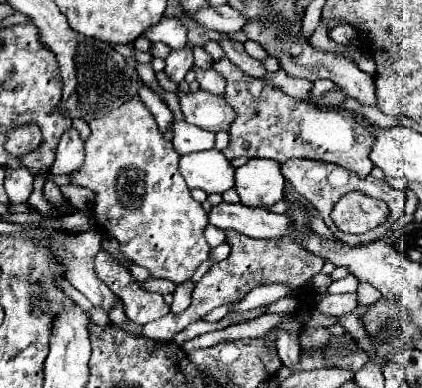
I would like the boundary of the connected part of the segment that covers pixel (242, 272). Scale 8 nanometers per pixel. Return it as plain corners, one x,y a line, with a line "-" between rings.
225,232
225,234
227,234
227,242
231,244
231,254
225,260
213,264
211,270
195,284
191,306
181,314
167,314
161,320
145,324
143,336
155,340
171,340
177,332
181,332
191,322
201,320
213,308
245,298
247,292
257,284
281,282
293,290
307,284
307,290
311,290
313,274
321,272
325,264
321,262
319,256
313,256
311,252
305,252
299,244
293,244
293,240
255,240
249,236
241,236
239,232

